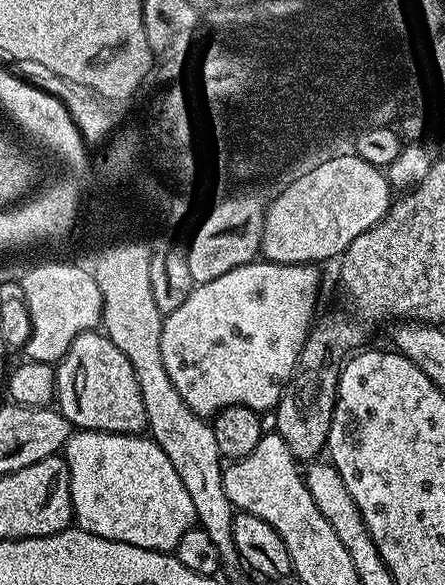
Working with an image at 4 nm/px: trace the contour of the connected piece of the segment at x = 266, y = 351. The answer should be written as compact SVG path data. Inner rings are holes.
M253 260L245 266L239 266L230 272L226 272L226 276L218 276L218 280L199 283L190 292L190 296L186 296L186 300L182 300L182 304L178 304L178 308L174 308L174 312L166 315L162 336L160 337L162 364L174 384L174 388L178 388L182 400L186 400L186 404L190 404L192 410L195 410L201 416L215 416L228 406L234 405L245 406L257 412L275 411L277 404L280 402L280 397L284 395L284 387L287 386L293 372L296 371L296 361L300 359L304 342L312 333L314 325L312 317L316 314L316 301L320 298L320 270L321 267L316 264L302 262L282 264L281 262L267 260Z

